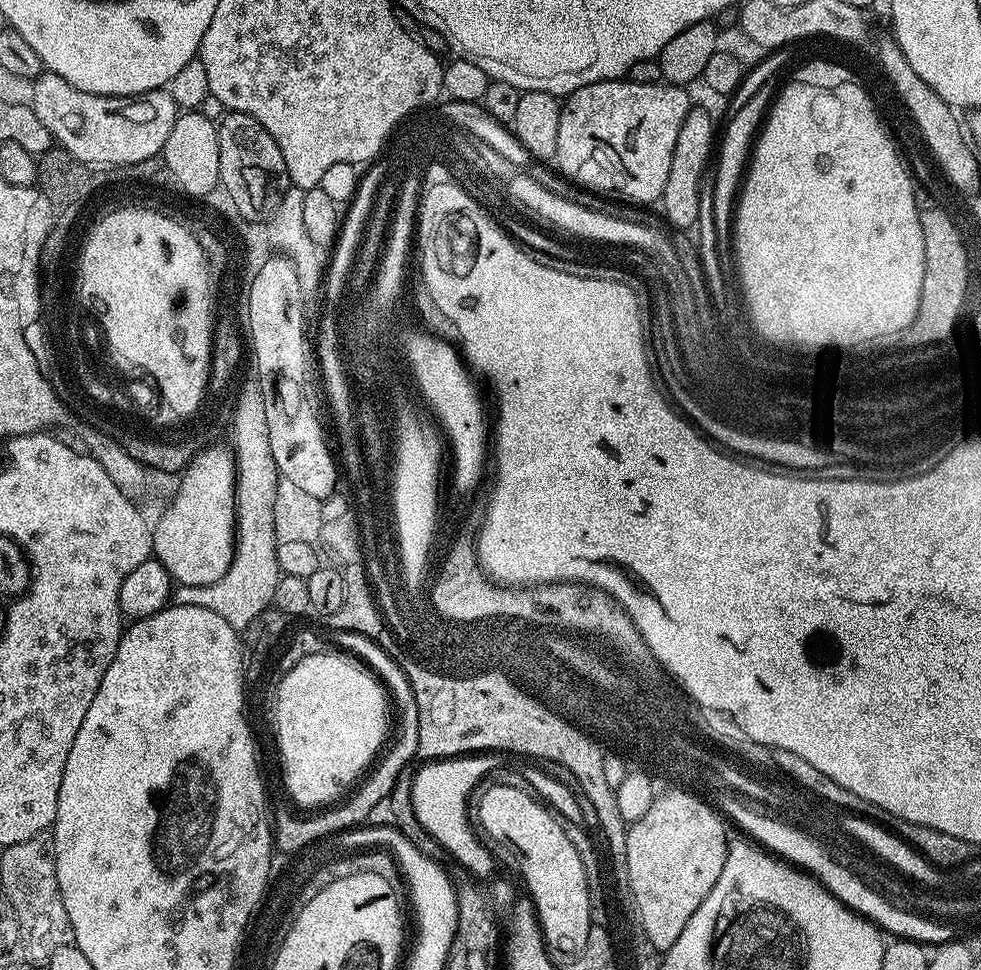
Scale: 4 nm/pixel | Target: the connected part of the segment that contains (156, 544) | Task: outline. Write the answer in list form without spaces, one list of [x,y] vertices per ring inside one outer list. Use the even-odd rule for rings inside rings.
[[[205,446],[197,452],[179,477],[176,497],[152,528],[152,556],[185,588],[218,582],[236,549],[236,461],[225,448]]]

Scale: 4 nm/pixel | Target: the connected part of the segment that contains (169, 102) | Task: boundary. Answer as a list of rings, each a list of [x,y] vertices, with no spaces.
[[[47,70],[31,81],[30,106],[50,130],[53,141],[89,166],[140,163],[163,153],[178,109],[171,91],[157,90],[142,96],[99,96],[78,90]]]

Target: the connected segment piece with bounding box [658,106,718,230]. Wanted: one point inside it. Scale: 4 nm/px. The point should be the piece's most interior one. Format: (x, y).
(681, 200)

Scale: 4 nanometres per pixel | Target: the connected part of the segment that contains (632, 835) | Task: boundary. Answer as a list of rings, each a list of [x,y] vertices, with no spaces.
[[[688,792],[657,795],[650,810],[631,821],[623,867],[629,870],[630,890],[649,944],[660,954],[678,942],[682,930],[686,930],[686,922],[702,906],[706,894],[714,890],[718,874],[722,874],[730,843],[723,823],[717,809],[699,795],[691,796]]]

